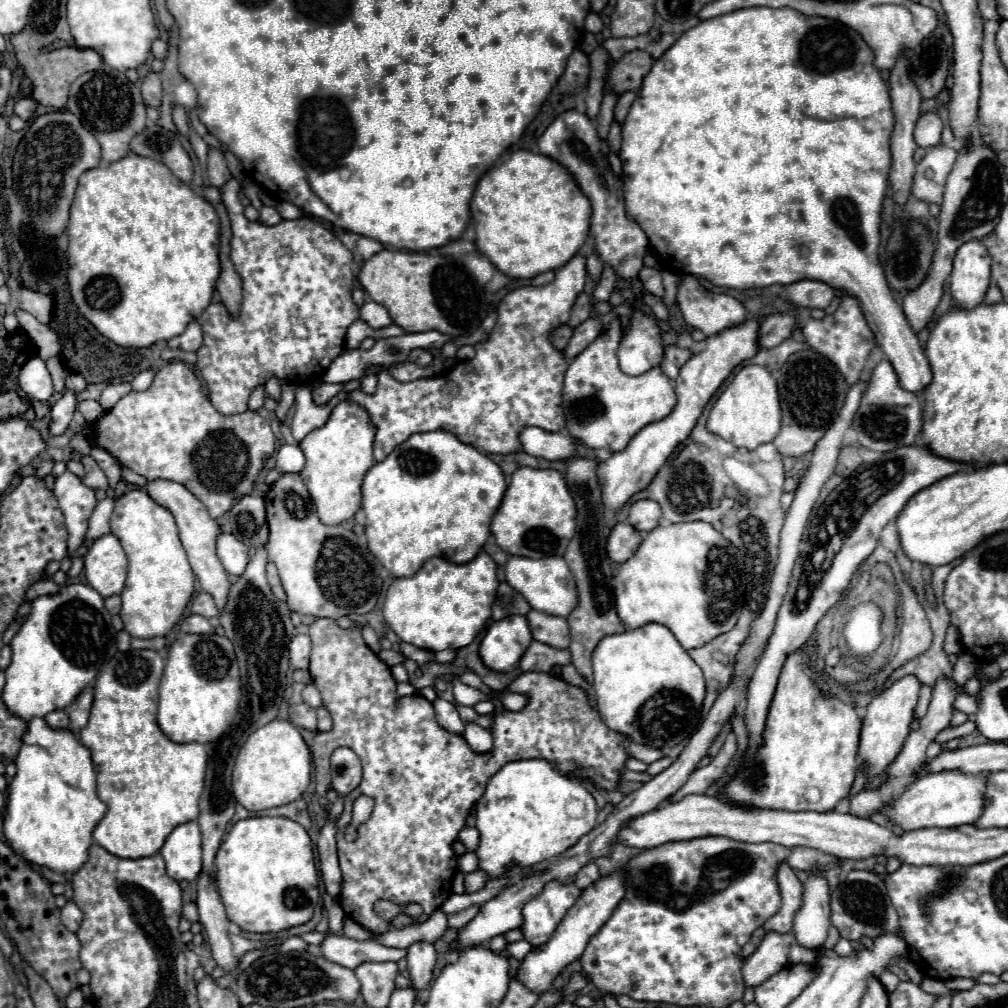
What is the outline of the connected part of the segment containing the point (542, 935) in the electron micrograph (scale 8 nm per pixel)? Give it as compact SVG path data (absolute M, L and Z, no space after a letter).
M558 880L546 882L542 892L528 900L522 908L524 922L520 930L526 942L530 942L534 948L546 944L580 894L582 890L574 882L570 884L562 884Z

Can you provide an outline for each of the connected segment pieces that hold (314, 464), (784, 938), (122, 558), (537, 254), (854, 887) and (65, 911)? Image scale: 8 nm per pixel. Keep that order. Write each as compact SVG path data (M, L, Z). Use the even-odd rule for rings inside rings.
M342 400L338 402L324 426L314 428L300 440L300 448L306 456L306 466L300 476L306 482L306 488L318 508L318 516L324 524L340 524L350 520L362 504L360 484L364 474L374 464L372 442L376 426L370 420L370 414L356 402Z
M768 932L760 948L744 962L744 982L746 986L756 986L768 980L768 976L780 972L788 964L788 950L796 942L794 934Z
M114 534L98 538L84 556L86 580L102 598L122 592L126 582L126 566L126 554Z
M516 150L504 162L482 174L474 188L470 212L476 226L478 250L510 278L534 278L546 270L564 266L584 244L590 228L592 206L574 176L556 160L530 150Z
M852 870L846 876L846 880L832 892L830 908L832 908L832 916L830 916L832 924L840 930L840 936L846 940L860 940L860 936L876 938L884 932L898 930L898 914L888 898L882 876L876 872Z
M68 902L62 910L60 910L60 920L62 924L70 930L70 932L76 932L80 928L80 922L82 922L82 912L80 908L74 904L74 902Z

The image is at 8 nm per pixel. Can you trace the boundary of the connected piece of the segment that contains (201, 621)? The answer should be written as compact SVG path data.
M188 616L184 622L182 622L182 632L190 632L190 634L210 634L212 632L212 626L208 622L208 618L204 616Z

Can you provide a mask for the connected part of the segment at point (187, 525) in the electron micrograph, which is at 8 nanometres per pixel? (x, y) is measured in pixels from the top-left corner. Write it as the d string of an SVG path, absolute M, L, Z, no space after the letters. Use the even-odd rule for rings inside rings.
M152 480L152 482L148 482L146 492L152 496L152 500L156 504L160 504L168 512L172 512L176 526L178 526L178 532L180 532L180 542L182 542L182 546L188 554L190 566L192 566L192 570L194 570L194 574L200 582L200 588L202 588L202 592L208 592L214 598L216 606L222 614L224 606L228 602L228 590L230 590L232 582L230 582L228 572L224 570L224 566L222 566L222 562L218 560L218 554L216 554L216 540L222 534L220 524L210 518L204 504L200 504L200 500L196 500L196 496L192 496L192 492L188 492L182 484L168 482L168 480Z

